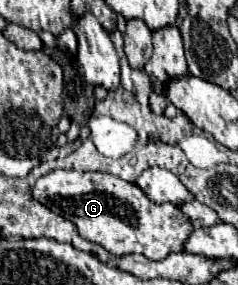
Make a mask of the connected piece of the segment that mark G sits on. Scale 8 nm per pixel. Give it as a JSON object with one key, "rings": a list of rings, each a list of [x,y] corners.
{"rings":[[[60,169],[40,177],[32,187],[32,195],[52,211],[70,219],[84,239],[102,245],[116,257],[138,253],[152,261],[160,261],[172,251],[182,251],[184,241],[194,229],[180,207],[172,203],[152,203],[138,185],[122,181],[110,173]]]}

